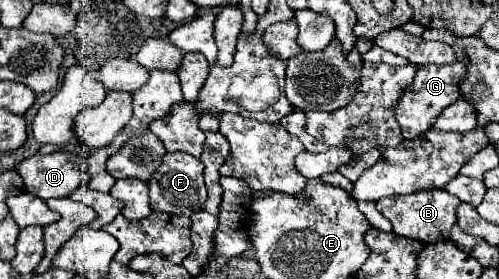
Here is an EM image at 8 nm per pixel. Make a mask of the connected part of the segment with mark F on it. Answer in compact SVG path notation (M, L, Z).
M166 152L160 168L152 174L150 182L150 208L154 212L168 212L178 216L192 216L194 210L200 210L206 200L206 184L204 184L204 164L182 152Z

